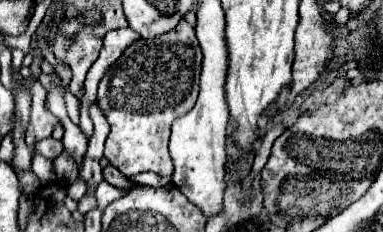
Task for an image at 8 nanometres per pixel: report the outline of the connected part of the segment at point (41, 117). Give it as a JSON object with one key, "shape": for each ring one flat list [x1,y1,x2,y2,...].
{"shape":[[28,80,26,82,28,92,32,96,32,104,30,104,30,124,26,130,26,144,30,148,34,148,36,142,50,138,52,130,60,124,60,120,56,116,52,116,46,108,47,91,38,80]]}

